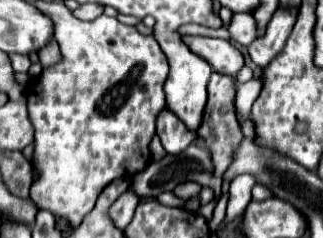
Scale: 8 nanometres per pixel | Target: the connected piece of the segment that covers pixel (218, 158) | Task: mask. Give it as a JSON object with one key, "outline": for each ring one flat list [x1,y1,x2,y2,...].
{"outline":[[213,72,209,78,209,88,207,88,209,90,209,102,205,108,203,124,199,128,199,136,205,138,205,146,211,150,217,176,225,174,225,170,231,166,235,148,239,148,239,144,243,142,243,132,241,132,241,126,235,118,235,106,233,106,235,86,237,86,237,80,233,76,223,76,219,72]]}

